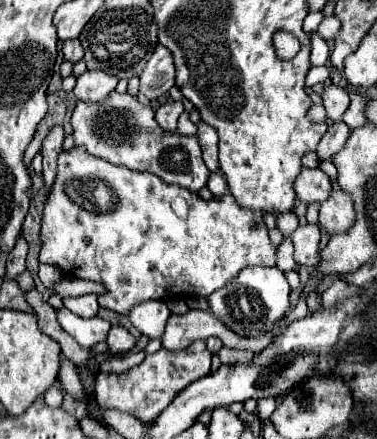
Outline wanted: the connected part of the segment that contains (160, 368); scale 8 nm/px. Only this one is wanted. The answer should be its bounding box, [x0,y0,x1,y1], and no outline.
[94,341,212,423]

